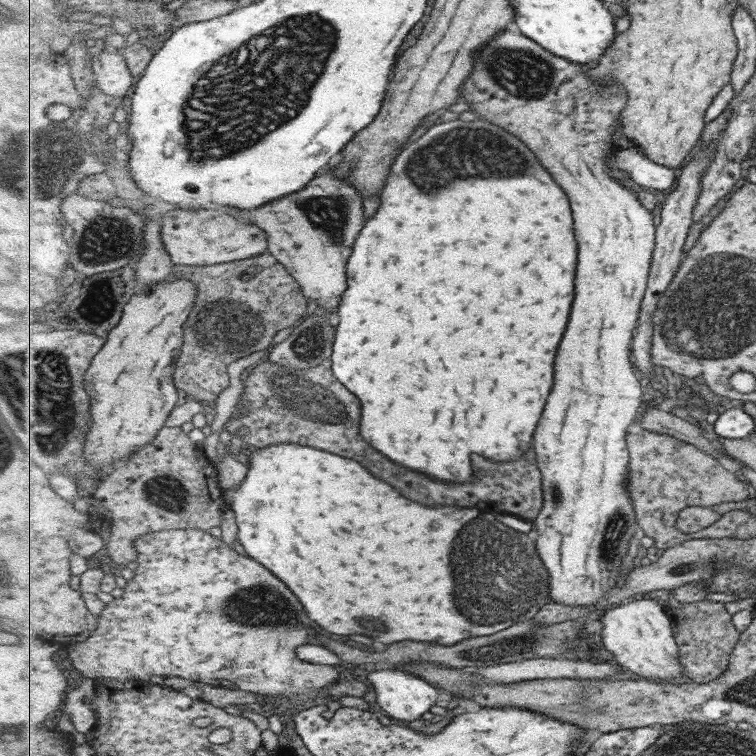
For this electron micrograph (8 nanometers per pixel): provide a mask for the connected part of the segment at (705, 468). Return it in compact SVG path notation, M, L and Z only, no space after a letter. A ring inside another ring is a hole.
M644 429L639 434L627 434L630 444L631 496L637 508L637 520L643 530L657 540L657 548L667 552L673 546L695 538L678 528L678 517L687 507L714 507L726 502L747 500L751 490L747 481L741 481L729 472L711 453L678 437Z

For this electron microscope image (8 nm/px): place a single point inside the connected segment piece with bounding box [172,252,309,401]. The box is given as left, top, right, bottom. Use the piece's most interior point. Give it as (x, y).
(242, 305)

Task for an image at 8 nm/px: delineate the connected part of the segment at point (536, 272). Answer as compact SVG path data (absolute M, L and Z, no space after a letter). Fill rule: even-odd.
M455 119L434 124L417 142L399 154L397 164L389 174L387 188L383 190L381 208L367 222L369 224L355 242L355 252L347 264L349 288L337 312L341 322L336 327L334 352L330 358L335 376L343 380L343 384L347 384L347 388L351 388L359 400L363 400L363 438L389 460L409 470L427 474L435 480L459 484L475 480L477 472L473 468L471 454L479 454L495 462L511 462L521 458L521 454L525 456L533 444L533 434L537 430L539 418L543 416L545 400L549 398L555 384L555 370L551 368L555 368L555 356L563 340L561 334L567 330L571 306L575 300L579 244L575 238L569 196L521 138L511 136L511 132L491 124L487 119Z

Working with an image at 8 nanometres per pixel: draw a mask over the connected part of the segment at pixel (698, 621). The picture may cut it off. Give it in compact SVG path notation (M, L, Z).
M703 599L699 602L679 602L682 608L672 608L667 600L663 608L674 623L674 635L679 645L679 661L685 665L685 676L695 683L707 684L719 678L730 663L731 652L739 642L741 632L733 626L731 614L722 602Z

